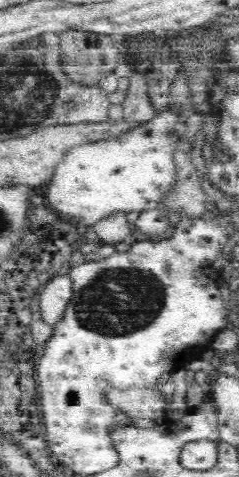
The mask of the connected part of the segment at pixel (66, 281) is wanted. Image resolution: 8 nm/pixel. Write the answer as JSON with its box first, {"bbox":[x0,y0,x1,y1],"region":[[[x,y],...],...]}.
{"bbox":[39,274,73,325],"region":[[[59,274],[53,280],[49,280],[43,290],[39,292],[41,298],[42,320],[52,325],[65,310],[66,304],[73,296],[73,279],[67,274]]]}

